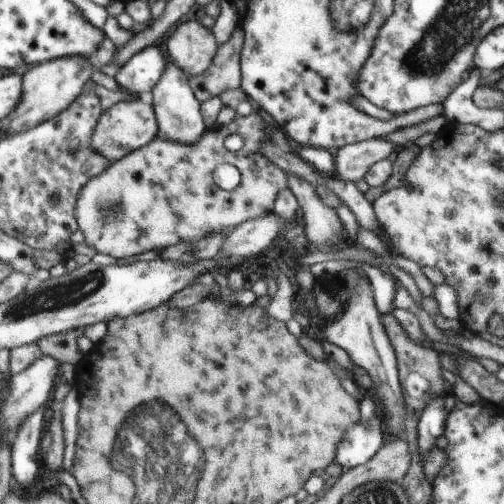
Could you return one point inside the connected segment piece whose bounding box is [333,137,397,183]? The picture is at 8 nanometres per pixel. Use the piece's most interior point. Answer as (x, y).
(350, 163)

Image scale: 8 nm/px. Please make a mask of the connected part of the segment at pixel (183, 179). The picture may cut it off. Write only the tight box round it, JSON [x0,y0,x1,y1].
[76,112,288,261]

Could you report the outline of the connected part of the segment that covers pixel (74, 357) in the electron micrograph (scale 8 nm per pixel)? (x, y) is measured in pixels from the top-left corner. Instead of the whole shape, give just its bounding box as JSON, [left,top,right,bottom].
[35,328,83,366]

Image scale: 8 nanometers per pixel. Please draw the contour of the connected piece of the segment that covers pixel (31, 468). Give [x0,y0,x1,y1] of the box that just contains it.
[9,406,44,490]

